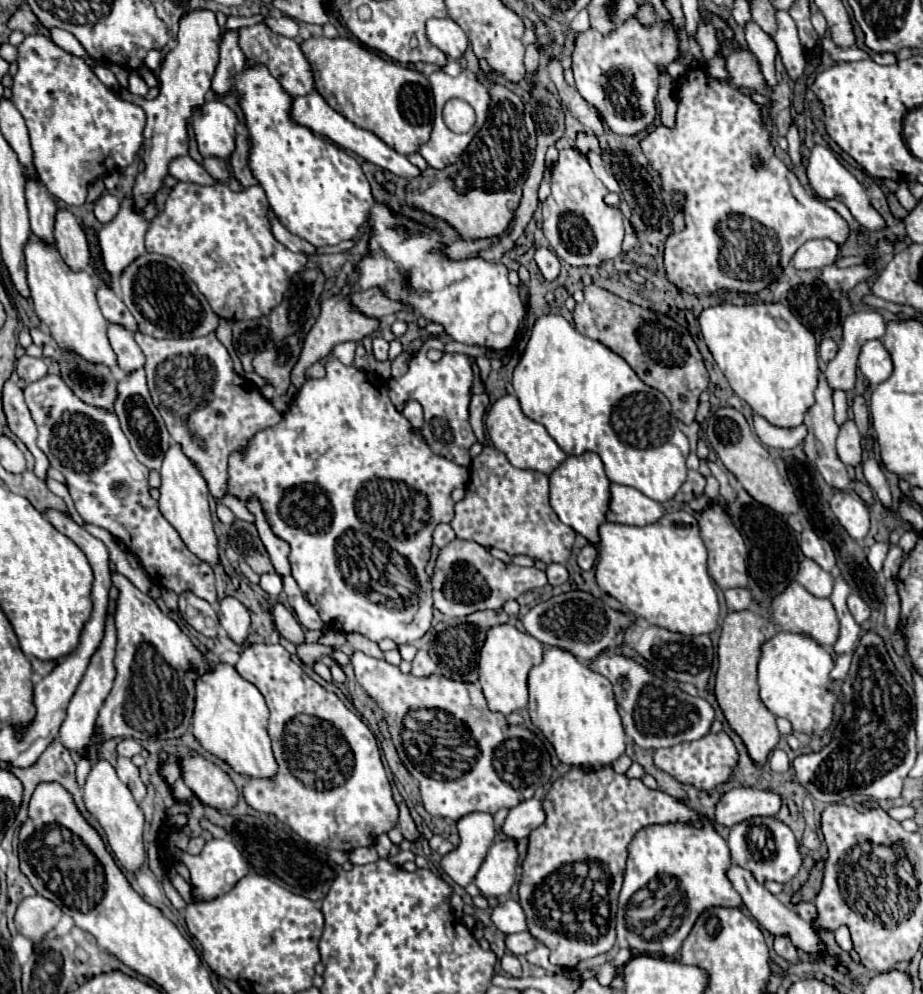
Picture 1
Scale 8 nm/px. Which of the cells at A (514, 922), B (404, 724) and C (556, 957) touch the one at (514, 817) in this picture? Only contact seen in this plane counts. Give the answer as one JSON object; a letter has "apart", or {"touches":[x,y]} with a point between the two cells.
{"A":"apart","B":{"touches":[522,801]},"C":{"touches":[544,819]}}

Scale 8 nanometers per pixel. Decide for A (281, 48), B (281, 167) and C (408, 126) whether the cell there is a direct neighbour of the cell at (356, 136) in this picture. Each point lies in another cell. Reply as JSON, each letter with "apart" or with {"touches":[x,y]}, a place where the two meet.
{"A":{"touches":[303,95]},"B":{"touches":[318,133]},"C":{"touches":[358,125]}}

